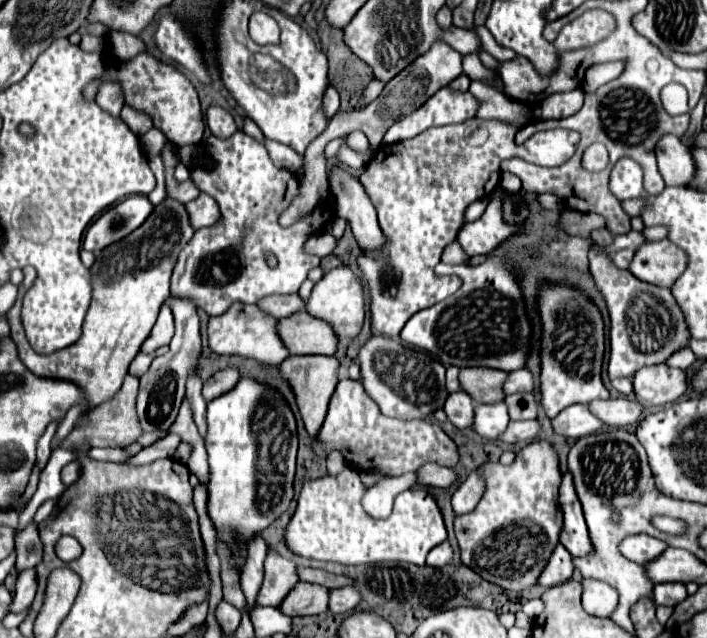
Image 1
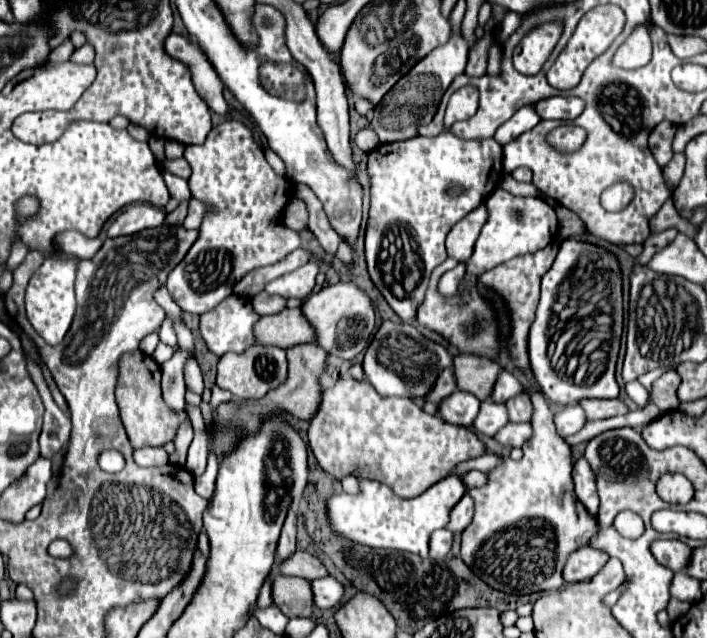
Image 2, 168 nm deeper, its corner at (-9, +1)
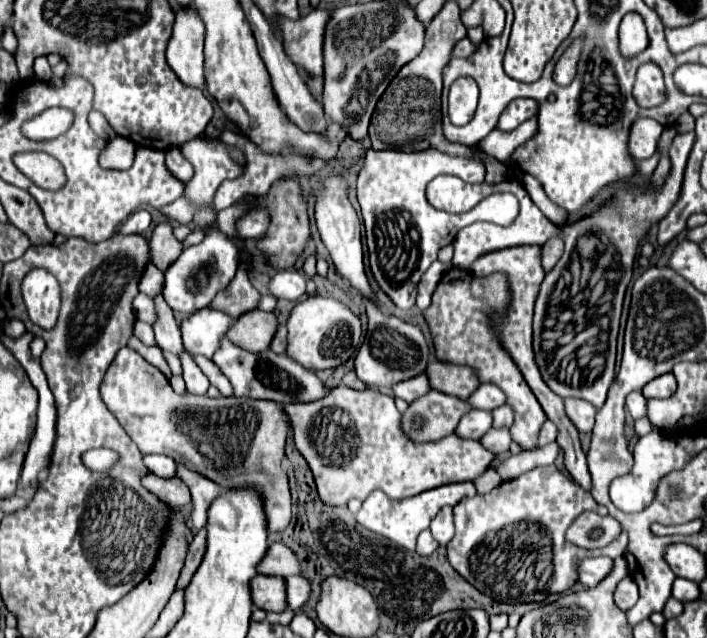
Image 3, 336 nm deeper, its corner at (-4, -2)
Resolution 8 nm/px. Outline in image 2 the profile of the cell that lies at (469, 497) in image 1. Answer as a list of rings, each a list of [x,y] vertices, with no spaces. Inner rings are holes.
[[[466,492],[462,496],[462,500],[454,506],[454,510],[450,512],[450,524],[448,530],[452,532],[462,532],[470,522],[472,522],[472,514],[474,514],[474,500],[470,500],[470,494]]]

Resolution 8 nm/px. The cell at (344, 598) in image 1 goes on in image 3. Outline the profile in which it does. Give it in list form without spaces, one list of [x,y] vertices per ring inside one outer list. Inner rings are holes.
[[[293,575],[285,579],[287,591],[287,609],[299,611],[299,607],[309,599],[309,581],[301,575]]]

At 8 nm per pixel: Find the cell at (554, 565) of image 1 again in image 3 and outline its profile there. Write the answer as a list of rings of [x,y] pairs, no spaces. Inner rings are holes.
[[[609,557],[585,559],[579,567],[579,581],[587,587],[595,587],[611,573],[611,569],[613,569],[613,559],[609,559]]]

